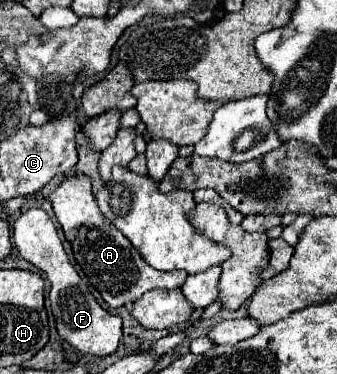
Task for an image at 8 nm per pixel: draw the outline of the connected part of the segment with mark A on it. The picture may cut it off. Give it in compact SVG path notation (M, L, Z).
M86 176L66 178L56 188L56 192L50 194L50 200L52 200L56 220L60 222L64 236L72 244L76 262L80 264L80 268L84 270L92 286L102 294L104 302L110 308L120 308L120 306L130 306L148 290L180 288L188 274L184 270L164 272L148 266L138 254L138 250L124 238L124 234L100 214L90 186L92 184Z

